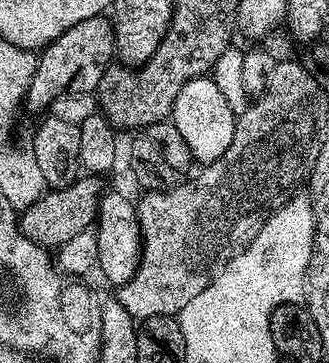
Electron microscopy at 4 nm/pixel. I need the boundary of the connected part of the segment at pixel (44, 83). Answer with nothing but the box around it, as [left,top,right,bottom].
[24,17,115,111]

